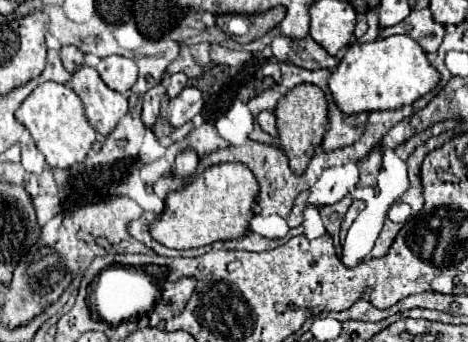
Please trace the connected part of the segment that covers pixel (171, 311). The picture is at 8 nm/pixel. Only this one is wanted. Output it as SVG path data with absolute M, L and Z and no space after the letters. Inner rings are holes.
M181 278L181 280L177 280L175 284L167 284L167 286L163 288L161 302L159 302L159 304L155 306L155 310L153 310L153 322L151 322L151 326L157 326L157 324L159 324L159 322L155 320L157 316L159 316L161 320L169 320L169 318L177 316L177 314L185 308L187 300L191 298L191 294L193 294L193 290L195 290L195 284L197 284L197 282L193 282L193 278Z

